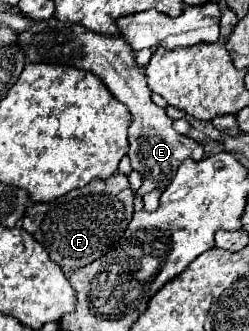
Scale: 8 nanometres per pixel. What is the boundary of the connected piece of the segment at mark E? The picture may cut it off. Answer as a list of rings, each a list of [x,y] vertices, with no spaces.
[[[55,17],[47,21],[31,21],[27,31],[17,33],[17,45],[25,53],[29,63],[53,63],[53,65],[73,65],[95,73],[109,91],[129,107],[133,123],[129,127],[129,159],[131,167],[141,173],[143,185],[135,191],[137,197],[151,193],[151,189],[167,189],[175,169],[189,157],[203,157],[203,145],[191,137],[179,135],[171,127],[171,119],[165,109],[151,101],[151,91],[147,87],[145,69],[135,65],[135,51],[115,35],[101,35],[83,29],[83,25],[67,25]]]

